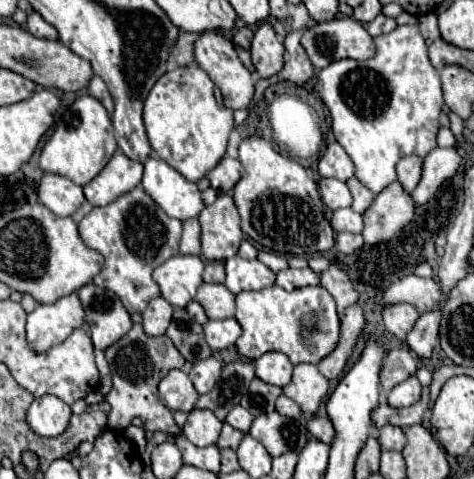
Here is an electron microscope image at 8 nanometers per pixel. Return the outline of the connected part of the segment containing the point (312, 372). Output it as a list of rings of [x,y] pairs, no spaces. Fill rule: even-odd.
[[[297,364],[293,370],[293,380],[283,388],[283,394],[295,400],[303,414],[313,416],[329,394],[329,380],[315,364]]]

